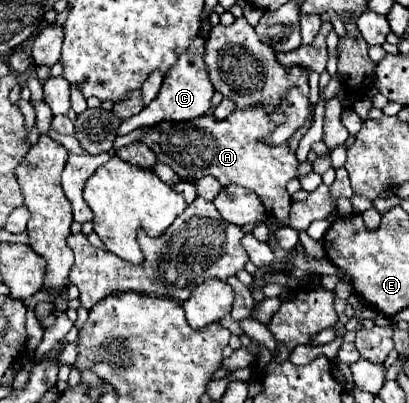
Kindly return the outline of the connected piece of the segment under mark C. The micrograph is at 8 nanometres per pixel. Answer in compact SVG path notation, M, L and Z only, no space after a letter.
M201 36L193 38L187 50L179 50L177 62L165 74L165 80L163 80L163 86L161 86L161 92L157 94L157 98L149 106L145 106L139 114L135 114L133 118L123 120L119 126L119 134L129 134L135 128L151 126L151 124L157 124L159 120L183 122L183 120L195 120L195 118L207 114L211 108L211 98L215 94L215 88L209 80L209 72L203 62L203 54L205 54L205 40Z

